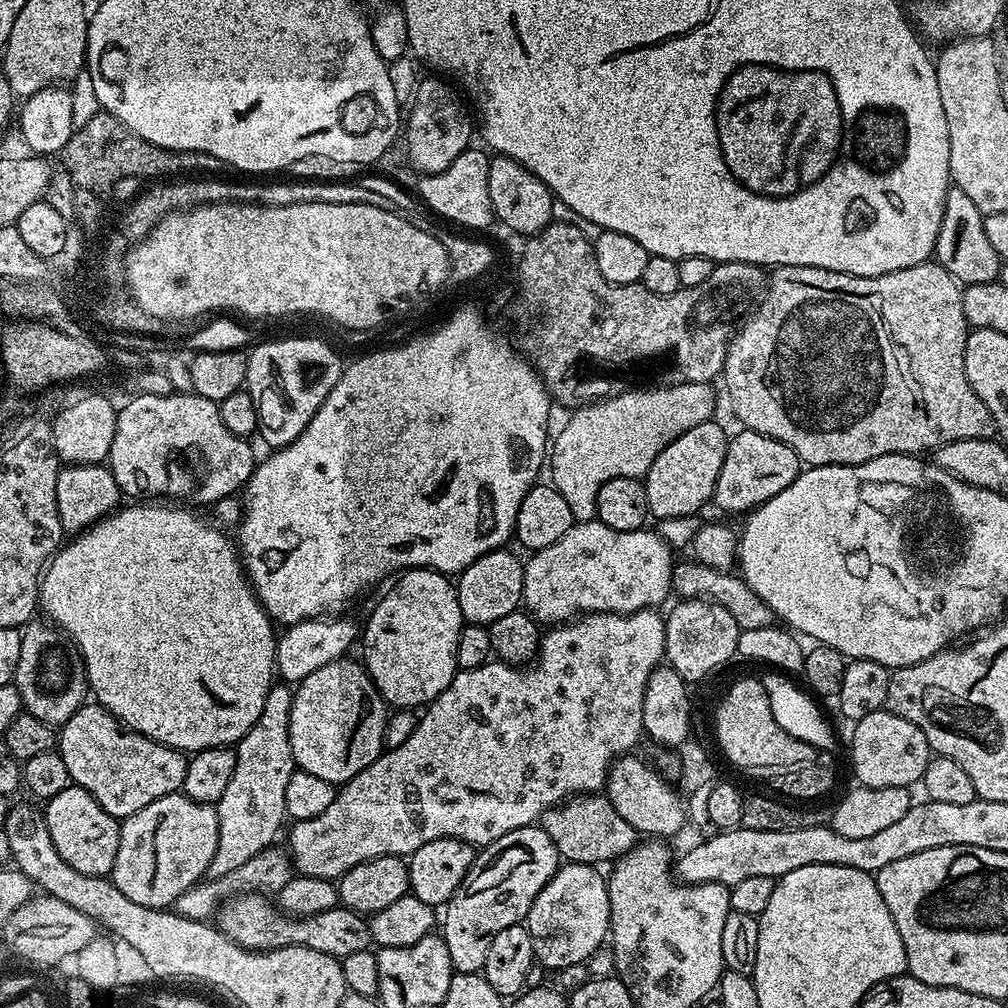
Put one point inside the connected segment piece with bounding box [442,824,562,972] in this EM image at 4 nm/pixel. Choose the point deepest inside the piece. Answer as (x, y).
(505, 878)

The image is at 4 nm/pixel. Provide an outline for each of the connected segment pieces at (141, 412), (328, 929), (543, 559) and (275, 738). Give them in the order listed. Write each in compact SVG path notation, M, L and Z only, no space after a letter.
M153 390L135 399L126 409L117 411L114 443L110 445L106 467L114 474L114 482L118 482L125 497L167 498L172 502L187 502L192 506L211 506L219 499L237 495L252 477L258 456L252 453L248 443L245 437L235 436L226 430L217 401L197 396L191 390L176 390L166 396Z
M240 892L229 896L220 904L214 920L221 932L250 952L273 952L279 948L303 946L327 956L343 958L367 952L372 944L368 920L361 913L337 906L317 916L297 918L288 915L275 899L262 892Z
M600 520L576 522L558 542L545 549L533 551L524 566L523 607L541 625L559 626L581 614L590 612L619 612L631 614L643 608L655 609L672 592L673 549L656 530L639 528L633 532L610 530Z
M273 683L262 705L258 722L235 745L236 765L222 798L216 803L218 814L218 850L210 862L207 879L216 880L247 864L260 851L273 847L276 835L285 827L286 786L290 774L297 771L290 746L290 706L293 689L287 683Z

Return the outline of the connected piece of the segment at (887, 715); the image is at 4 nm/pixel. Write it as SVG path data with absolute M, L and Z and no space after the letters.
M881 710L866 714L866 718L855 721L852 732L852 772L856 775L855 783L865 788L885 788L898 786L911 789L912 784L919 785L924 779L924 771L930 759L930 749L926 734L898 718L898 714Z

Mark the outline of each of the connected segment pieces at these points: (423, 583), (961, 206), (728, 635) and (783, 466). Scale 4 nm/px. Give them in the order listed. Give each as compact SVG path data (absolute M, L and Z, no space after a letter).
M410 568L395 577L392 589L362 624L362 663L385 704L393 709L423 709L450 686L458 665L458 638L465 626L456 585L434 568Z
M949 187L942 214L942 226L938 230L935 263L941 264L954 279L961 285L991 284L999 277L1000 255L994 251L994 246L986 239L986 226L984 213L974 206L974 201L962 190Z
M685 600L672 608L672 613L667 613L664 621L664 655L667 667L673 668L686 682L692 680L704 680L711 672L716 672L731 656L737 655L736 647L740 637L741 628L738 622L734 622L734 614L726 610L726 606L718 606L712 600Z
M744 428L728 441L726 462L722 462L722 470L718 473L714 504L724 512L749 513L774 498L774 494L782 494L782 490L786 490L786 486L790 486L790 482L794 482L801 471L802 462L798 454L790 450L790 446L766 434Z

